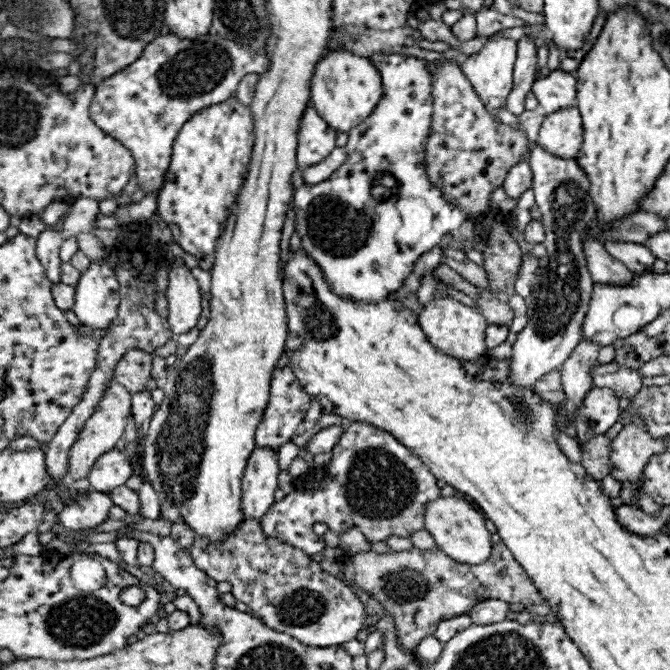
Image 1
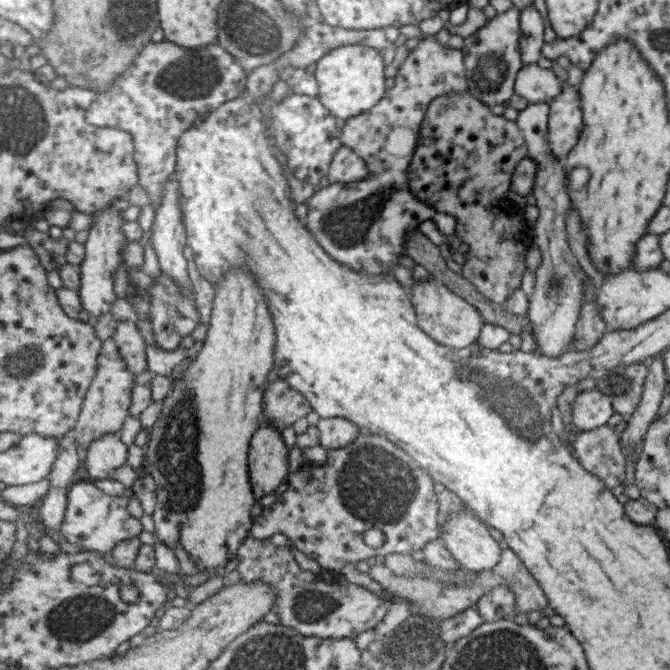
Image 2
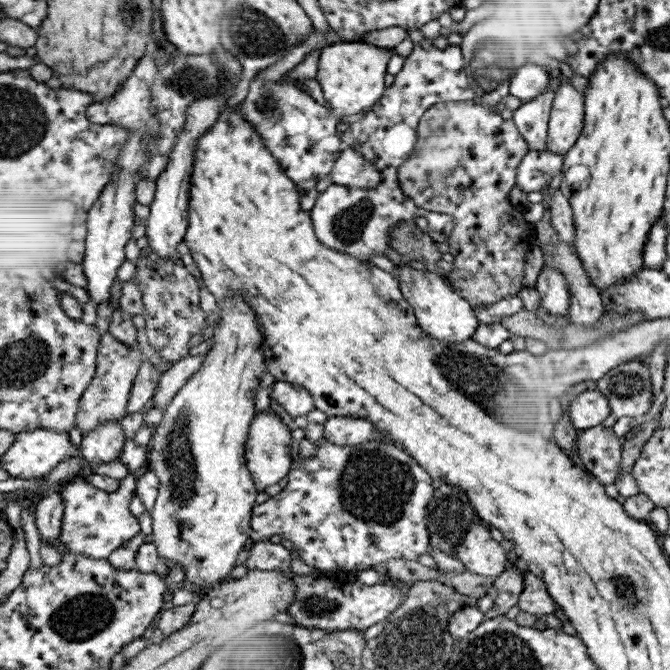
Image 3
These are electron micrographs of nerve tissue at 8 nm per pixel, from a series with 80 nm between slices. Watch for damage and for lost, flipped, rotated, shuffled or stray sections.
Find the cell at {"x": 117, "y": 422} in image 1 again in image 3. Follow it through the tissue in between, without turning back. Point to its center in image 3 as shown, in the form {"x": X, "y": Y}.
{"x": 107, "y": 399}

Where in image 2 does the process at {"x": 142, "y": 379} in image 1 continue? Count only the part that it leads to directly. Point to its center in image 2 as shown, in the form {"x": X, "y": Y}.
{"x": 131, "y": 342}

